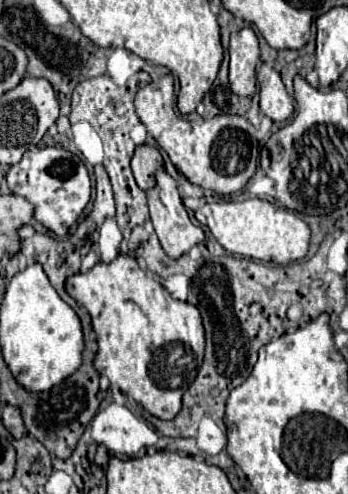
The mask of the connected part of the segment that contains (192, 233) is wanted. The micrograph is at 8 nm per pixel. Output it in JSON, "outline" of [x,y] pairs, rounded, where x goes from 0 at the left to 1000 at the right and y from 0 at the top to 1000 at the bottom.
{"outline":[[[474,342],[451,346],[451,374],[440,383],[422,387],[422,407],[428,407],[428,427],[434,427],[434,447],[440,460],[451,468],[451,480],[463,488],[463,500],[474,504],[474,512],[497,524],[514,524],[520,516],[532,516],[555,496],[578,492],[589,484],[589,472],[578,460],[555,455],[509,387],[509,370],[497,358],[480,354]]]}

